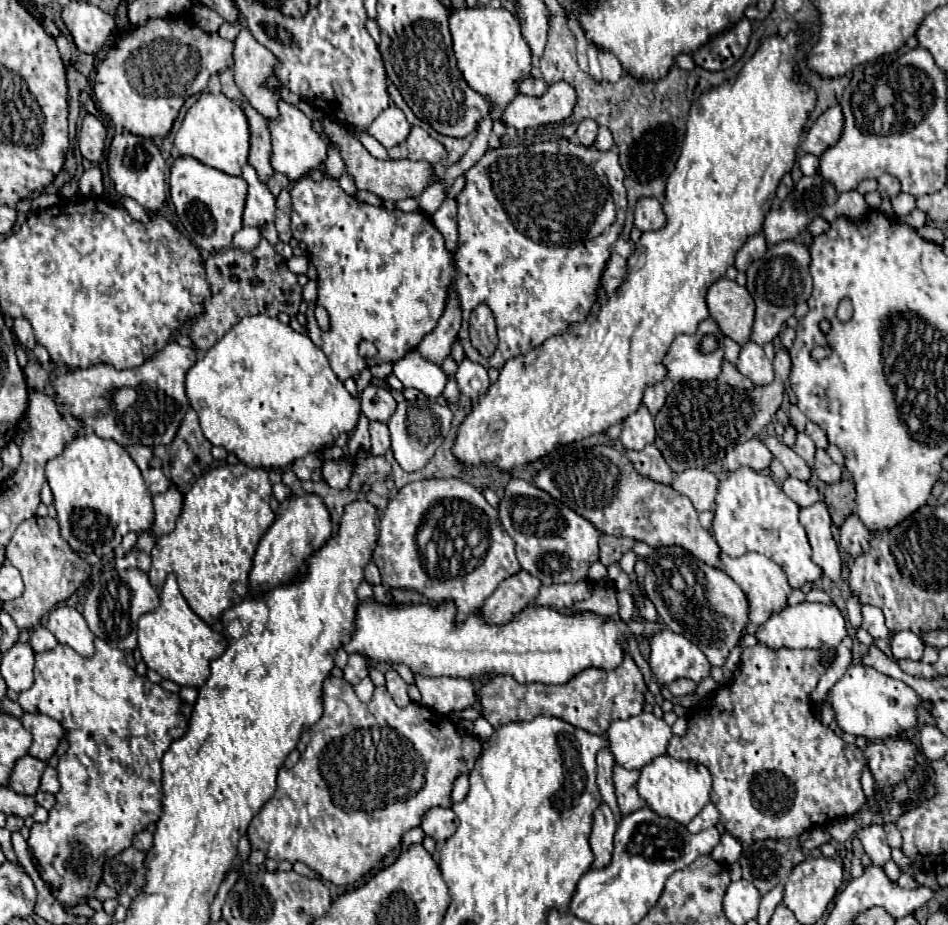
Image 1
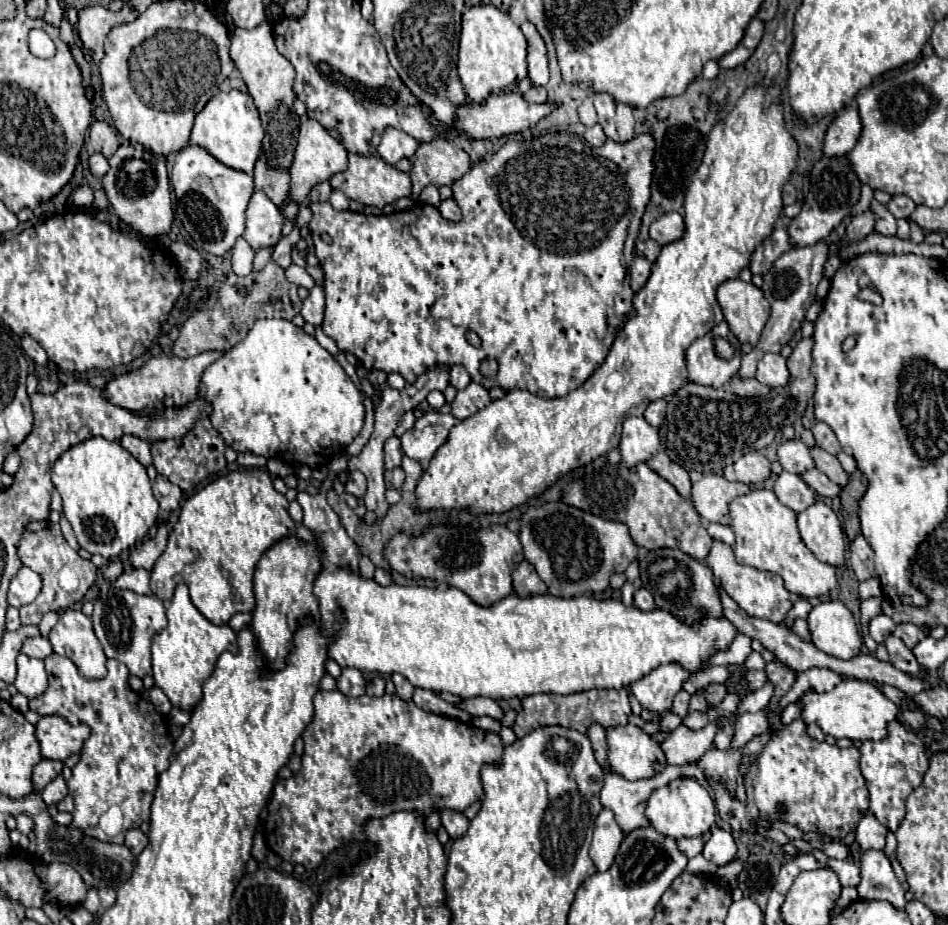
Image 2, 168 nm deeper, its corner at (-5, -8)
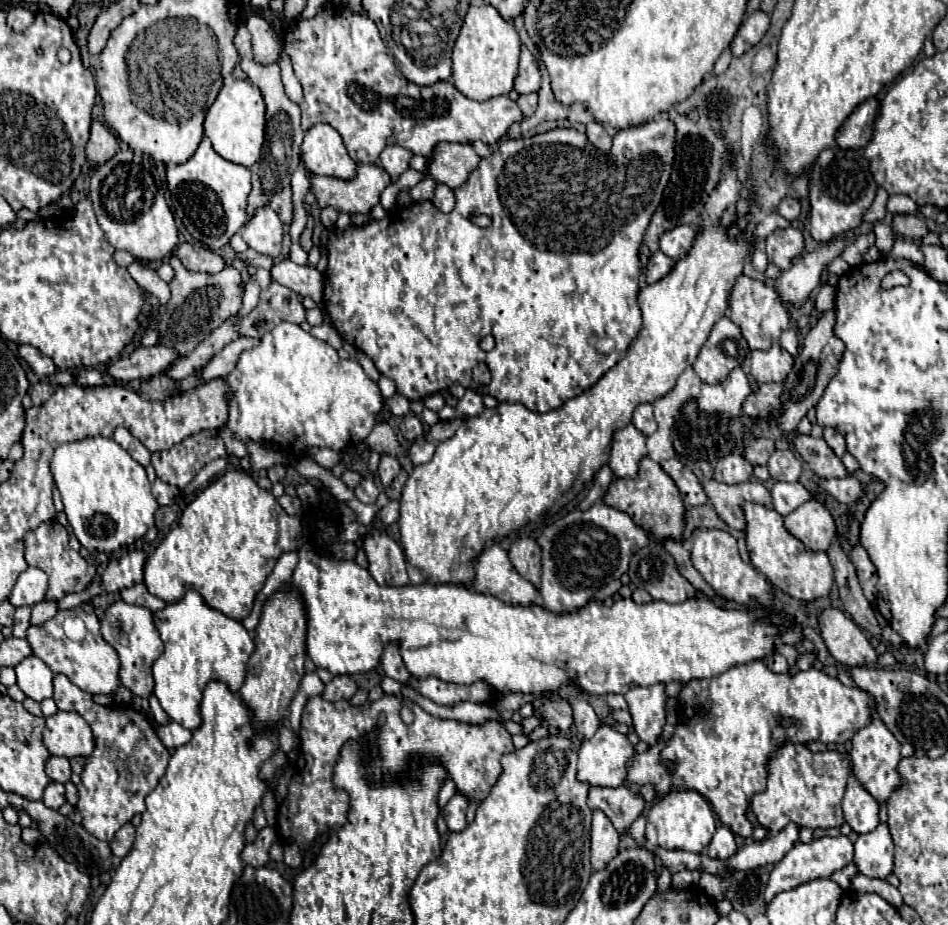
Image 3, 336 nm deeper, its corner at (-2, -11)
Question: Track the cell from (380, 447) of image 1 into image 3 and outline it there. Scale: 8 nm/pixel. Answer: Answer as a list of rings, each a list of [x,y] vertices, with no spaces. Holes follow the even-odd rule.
[[[381,456],[381,462],[379,462],[379,470],[377,470],[377,476],[379,476],[379,482],[383,486],[389,486],[393,482],[393,478],[399,474],[401,466],[397,462],[395,456]]]

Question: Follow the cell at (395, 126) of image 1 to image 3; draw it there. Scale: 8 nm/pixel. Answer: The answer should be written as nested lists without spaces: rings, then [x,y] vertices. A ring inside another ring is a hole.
[[[387,146],[381,154],[381,166],[383,170],[391,176],[391,180],[397,180],[405,170],[409,170],[409,160],[411,160],[411,152],[401,148],[401,146]]]

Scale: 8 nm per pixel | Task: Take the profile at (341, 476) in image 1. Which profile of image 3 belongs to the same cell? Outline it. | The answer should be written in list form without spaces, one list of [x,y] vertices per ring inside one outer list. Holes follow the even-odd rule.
[[[363,478],[361,484],[355,488],[355,496],[365,504],[375,504],[379,496],[379,484],[373,478]]]

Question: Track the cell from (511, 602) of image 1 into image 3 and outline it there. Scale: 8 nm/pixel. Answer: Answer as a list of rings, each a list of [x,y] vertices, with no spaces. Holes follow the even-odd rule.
[[[529,536],[517,538],[509,548],[509,558],[521,576],[539,586],[541,558],[539,558],[539,544],[535,542],[535,538]]]

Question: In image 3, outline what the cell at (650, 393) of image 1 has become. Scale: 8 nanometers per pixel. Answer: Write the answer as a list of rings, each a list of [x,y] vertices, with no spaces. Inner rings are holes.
[[[639,404],[633,412],[633,426],[643,434],[651,436],[657,432],[657,422],[653,418],[653,406],[651,404]]]

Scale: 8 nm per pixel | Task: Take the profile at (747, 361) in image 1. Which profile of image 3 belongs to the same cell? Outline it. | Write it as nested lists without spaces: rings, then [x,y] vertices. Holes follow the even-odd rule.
[[[775,344],[771,350],[751,352],[751,372],[759,384],[781,382],[793,368],[793,356]]]

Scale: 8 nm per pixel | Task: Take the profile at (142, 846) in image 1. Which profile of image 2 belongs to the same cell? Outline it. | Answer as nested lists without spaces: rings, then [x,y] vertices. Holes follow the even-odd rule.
[[[130,829],[126,833],[126,847],[138,857],[146,847],[146,835],[140,829]]]

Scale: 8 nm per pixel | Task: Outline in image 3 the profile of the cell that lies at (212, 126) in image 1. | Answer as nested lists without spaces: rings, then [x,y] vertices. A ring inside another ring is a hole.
[[[227,76],[217,100],[205,116],[205,136],[211,140],[215,152],[225,160],[247,168],[253,166],[259,160],[265,142],[265,102],[261,90],[249,80]]]

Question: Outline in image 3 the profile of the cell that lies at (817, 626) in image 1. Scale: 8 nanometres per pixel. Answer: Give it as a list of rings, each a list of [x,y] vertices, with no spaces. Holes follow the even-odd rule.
[[[827,608],[819,618],[821,638],[829,652],[843,666],[869,666],[877,662],[877,652],[861,632],[861,628],[849,620],[841,610]]]

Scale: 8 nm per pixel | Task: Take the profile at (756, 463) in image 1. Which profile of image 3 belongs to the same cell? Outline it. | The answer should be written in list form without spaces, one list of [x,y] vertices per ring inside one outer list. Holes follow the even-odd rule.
[[[729,454],[717,460],[713,476],[715,480],[721,478],[725,484],[739,484],[753,478],[753,466],[743,456]]]

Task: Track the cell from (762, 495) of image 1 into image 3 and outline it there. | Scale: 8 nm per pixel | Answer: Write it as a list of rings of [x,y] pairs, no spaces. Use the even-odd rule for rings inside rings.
[[[745,502],[743,512],[747,520],[745,532],[747,532],[747,548],[751,554],[751,562],[759,572],[763,572],[769,578],[769,582],[775,588],[803,602],[817,600],[829,594],[833,586],[833,566],[825,552],[807,550],[803,542],[799,542],[795,536],[787,532],[787,528],[783,526],[783,516],[777,510]]]

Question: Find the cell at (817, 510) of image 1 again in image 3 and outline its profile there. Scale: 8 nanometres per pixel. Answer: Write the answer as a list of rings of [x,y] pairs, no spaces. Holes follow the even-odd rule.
[[[809,500],[787,514],[785,528],[815,552],[827,552],[835,536],[835,520],[831,518],[831,512],[817,500]]]

